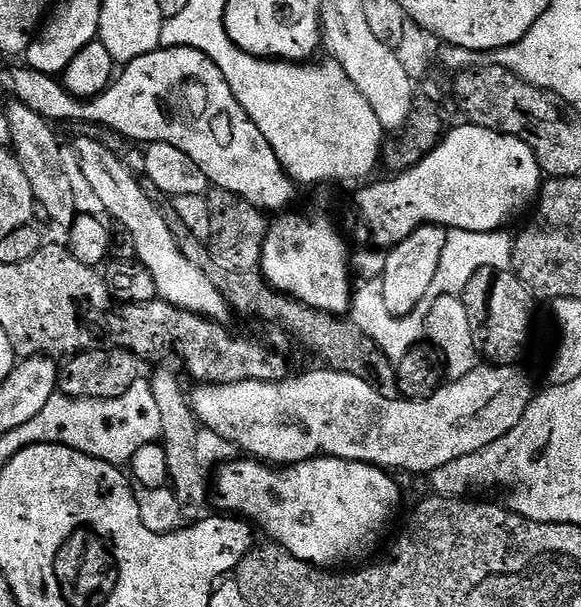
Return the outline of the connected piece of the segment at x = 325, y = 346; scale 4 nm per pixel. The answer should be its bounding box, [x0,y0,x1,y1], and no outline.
[165,210,398,399]

